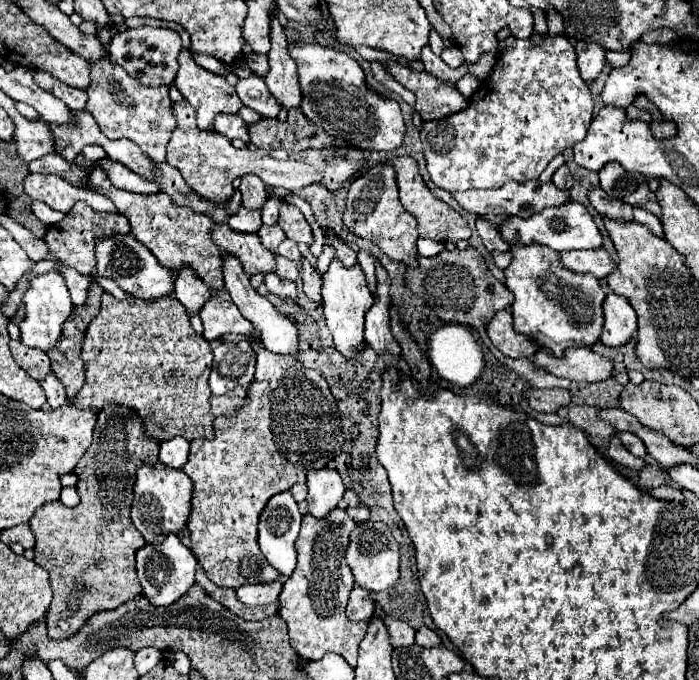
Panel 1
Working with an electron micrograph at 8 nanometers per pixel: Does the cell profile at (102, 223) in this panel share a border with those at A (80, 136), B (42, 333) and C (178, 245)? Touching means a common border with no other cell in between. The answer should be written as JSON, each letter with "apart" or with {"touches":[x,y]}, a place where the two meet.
{"A":"apart","B":{"touches":[43,274]},"C":{"touches":[126,218]}}

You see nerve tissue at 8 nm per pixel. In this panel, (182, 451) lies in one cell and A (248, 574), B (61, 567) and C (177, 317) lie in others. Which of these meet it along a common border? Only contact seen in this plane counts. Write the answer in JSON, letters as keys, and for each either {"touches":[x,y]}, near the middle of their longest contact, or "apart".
{"A":{"touches":[188,454]},"B":{"touches":[158,452]},"C":{"touches":[175,437]}}

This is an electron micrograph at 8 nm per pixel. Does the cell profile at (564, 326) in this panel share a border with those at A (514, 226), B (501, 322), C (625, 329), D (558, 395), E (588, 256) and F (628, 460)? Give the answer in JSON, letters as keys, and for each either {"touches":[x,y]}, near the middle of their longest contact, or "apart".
{"A":{"touches":[538,243]},"B":{"touches":[521,332]},"C":{"touches":[602,315]},"D":"apart","E":{"touches":[576,271]},"F":"apart"}

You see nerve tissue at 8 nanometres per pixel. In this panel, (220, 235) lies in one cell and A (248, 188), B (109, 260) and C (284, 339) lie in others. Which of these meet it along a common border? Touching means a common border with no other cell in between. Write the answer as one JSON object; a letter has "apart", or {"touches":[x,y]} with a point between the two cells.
{"A":"apart","B":"apart","C":{"touches":[238,261]}}

